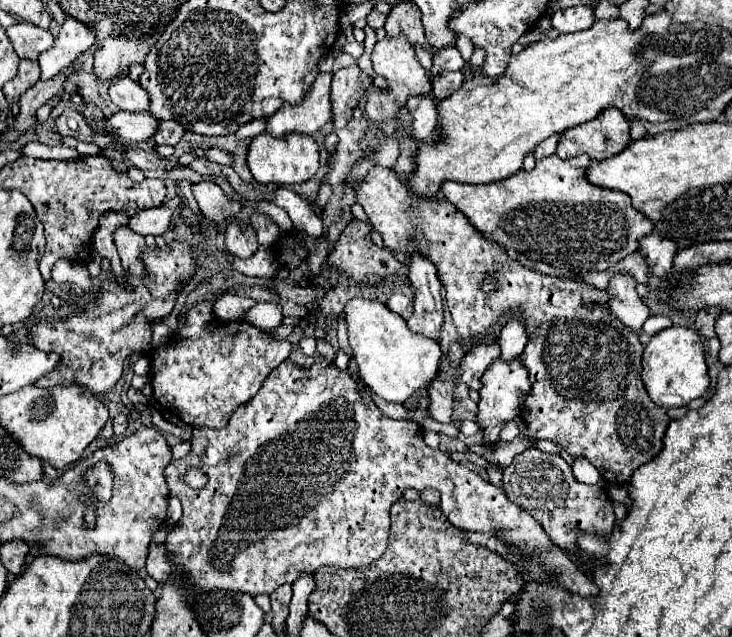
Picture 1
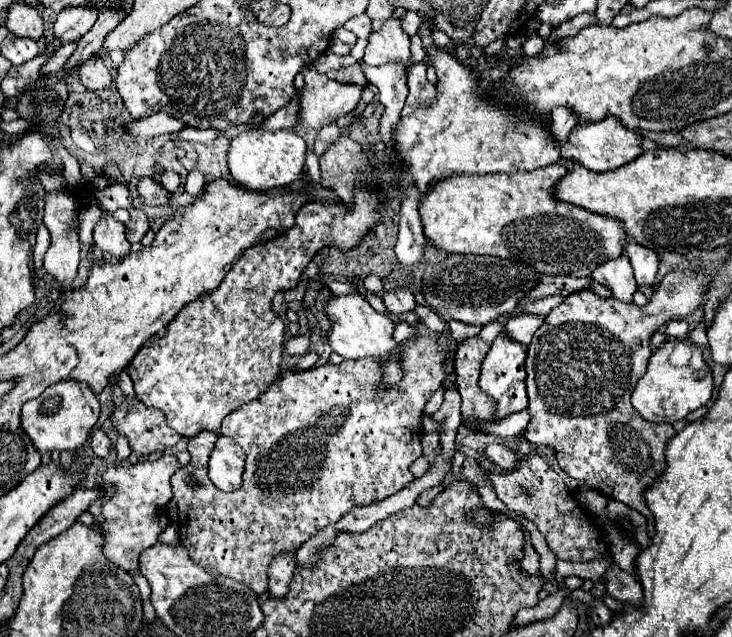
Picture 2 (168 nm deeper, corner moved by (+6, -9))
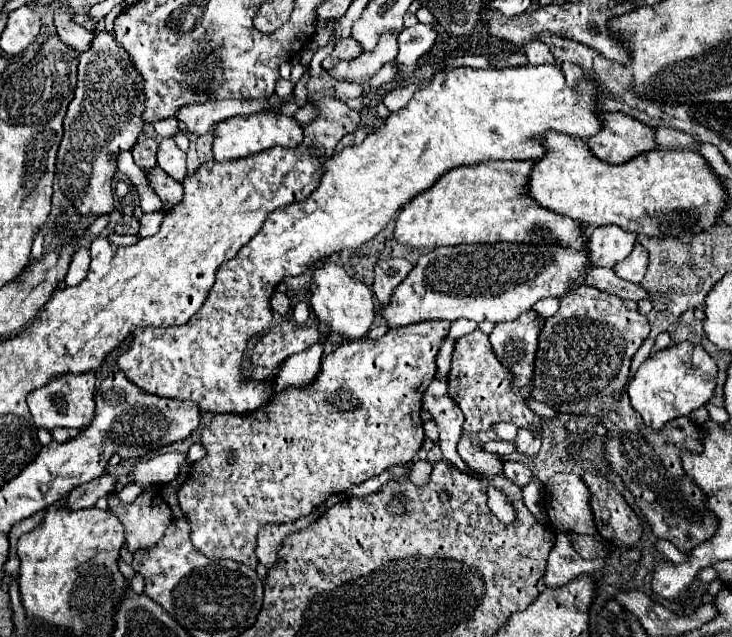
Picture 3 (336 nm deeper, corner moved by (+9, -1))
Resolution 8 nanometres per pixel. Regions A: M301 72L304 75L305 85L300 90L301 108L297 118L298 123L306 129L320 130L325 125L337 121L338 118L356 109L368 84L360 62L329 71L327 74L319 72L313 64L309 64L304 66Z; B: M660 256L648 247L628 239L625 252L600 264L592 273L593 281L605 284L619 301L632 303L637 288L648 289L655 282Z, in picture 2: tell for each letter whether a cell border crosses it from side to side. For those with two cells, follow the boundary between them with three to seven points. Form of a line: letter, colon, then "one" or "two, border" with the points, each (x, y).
A: two, border (326, 74), (331, 78), (360, 83), (365, 86)
B: two, border (625, 251), (629, 258), (637, 287)

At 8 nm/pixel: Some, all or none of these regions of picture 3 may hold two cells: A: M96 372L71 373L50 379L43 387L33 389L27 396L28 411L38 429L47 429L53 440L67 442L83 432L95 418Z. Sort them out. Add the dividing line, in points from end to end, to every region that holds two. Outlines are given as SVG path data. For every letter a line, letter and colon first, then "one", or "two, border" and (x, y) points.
A: two, border (83, 428), (57, 427), (51, 432)

